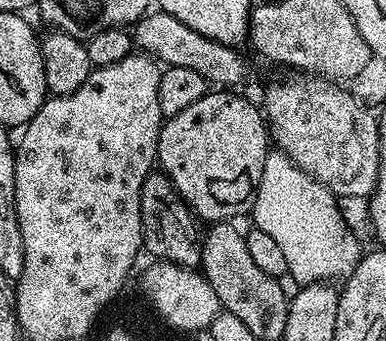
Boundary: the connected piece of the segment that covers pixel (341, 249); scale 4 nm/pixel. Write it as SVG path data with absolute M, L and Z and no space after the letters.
M278 149L268 150L259 188L255 191L254 226L277 241L285 256L287 273L301 285L342 280L359 263L359 239L339 212L339 203L330 189L306 175L288 155Z

